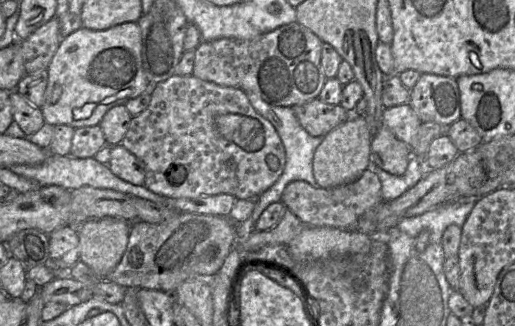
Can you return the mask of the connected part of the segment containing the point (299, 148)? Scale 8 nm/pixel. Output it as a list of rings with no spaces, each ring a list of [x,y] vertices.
[[[246,92],[247,97],[253,108],[265,119],[267,119],[276,129],[283,145],[285,147],[286,164],[283,173],[278,180],[270,186],[265,192],[255,199],[255,206],[250,217],[246,220],[248,224],[255,224],[261,213],[274,202],[281,201],[283,190],[292,181],[306,181],[313,187],[319,187],[313,176],[313,156],[316,148],[320,145],[322,136],[313,137],[306,132],[297,120],[292,107],[274,106],[264,101],[260,96],[252,92]]]

